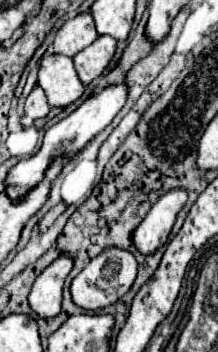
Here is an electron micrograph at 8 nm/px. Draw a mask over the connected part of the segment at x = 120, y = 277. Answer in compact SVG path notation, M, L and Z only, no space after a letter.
M106 249L104 253L100 253L98 257L94 257L74 279L72 279L72 285L70 285L70 293L72 293L72 301L86 309L86 311L100 311L108 305L114 305L120 297L124 297L134 279L136 279L136 269L138 269L138 263L134 259L134 255L130 251L124 251L124 249Z

